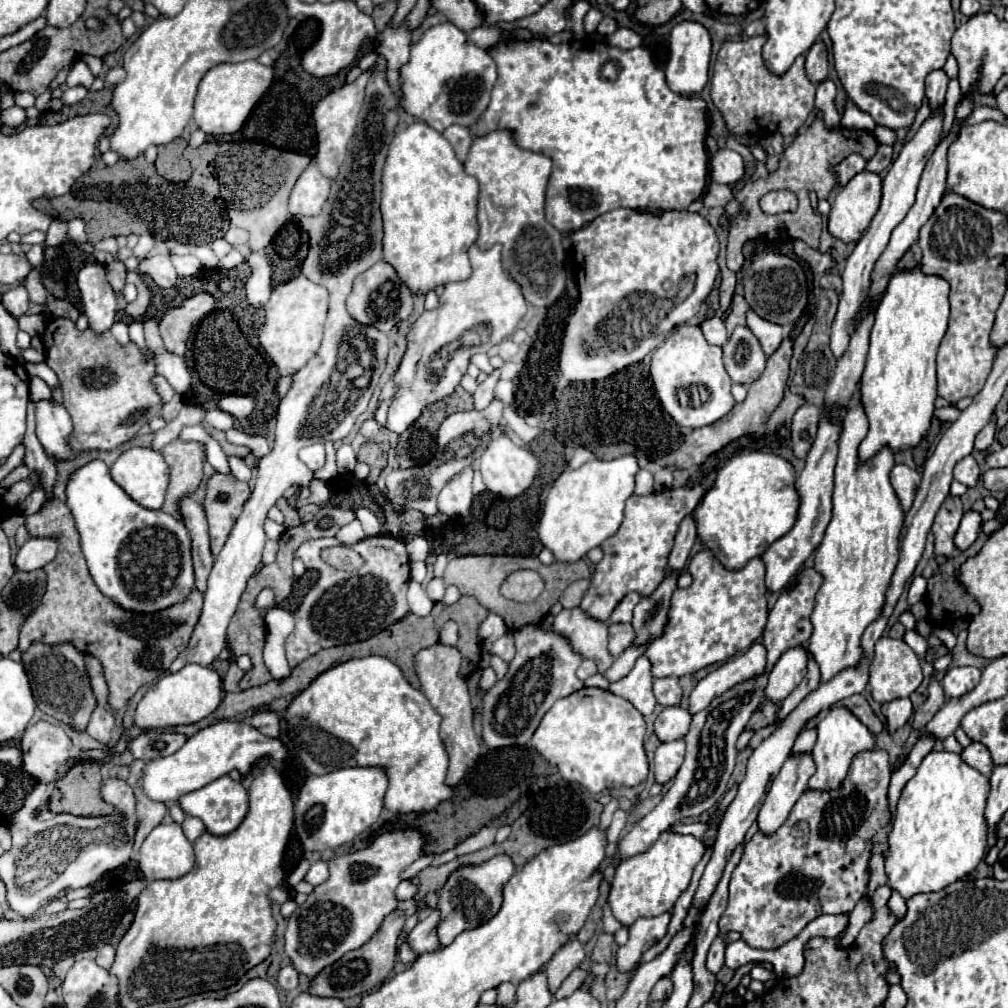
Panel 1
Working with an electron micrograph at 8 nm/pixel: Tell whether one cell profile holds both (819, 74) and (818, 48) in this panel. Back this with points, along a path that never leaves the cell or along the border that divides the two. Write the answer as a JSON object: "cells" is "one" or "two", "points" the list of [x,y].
{"cells":"one","points":[[817,61]]}

